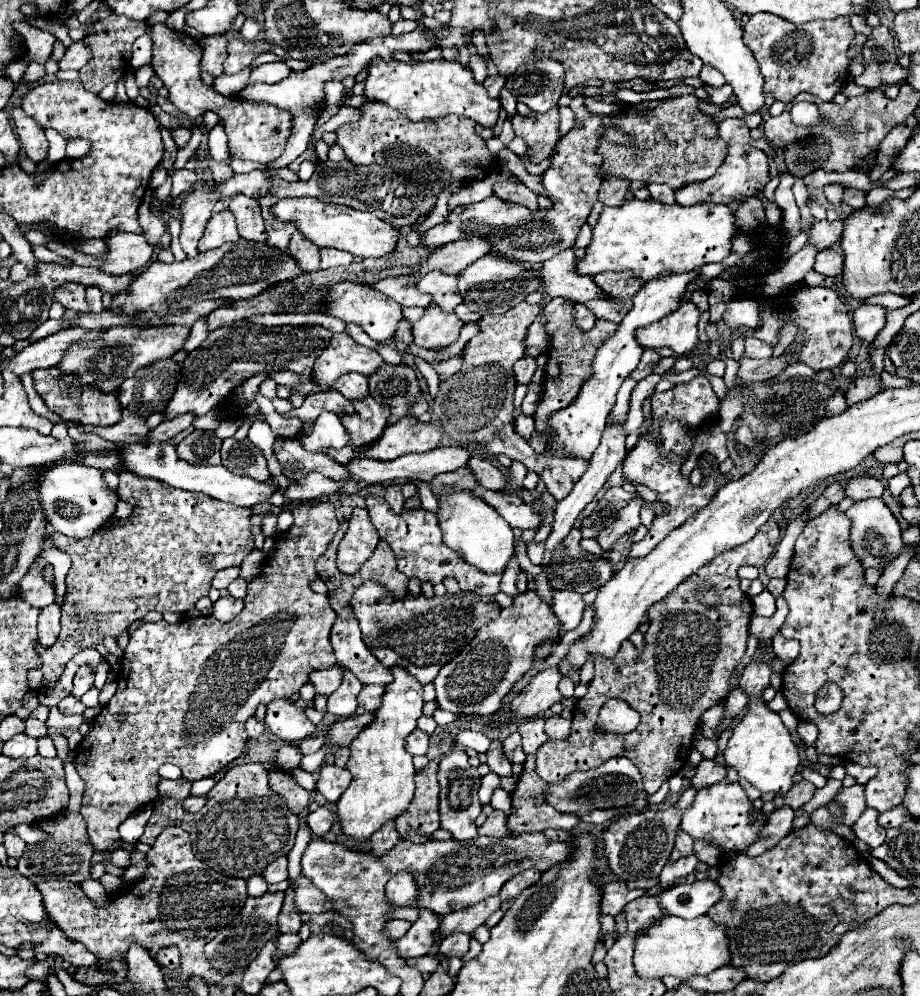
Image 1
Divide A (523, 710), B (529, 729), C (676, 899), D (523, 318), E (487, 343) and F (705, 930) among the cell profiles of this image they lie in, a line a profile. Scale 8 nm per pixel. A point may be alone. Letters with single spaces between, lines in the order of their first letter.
A
B
C
D E
F

